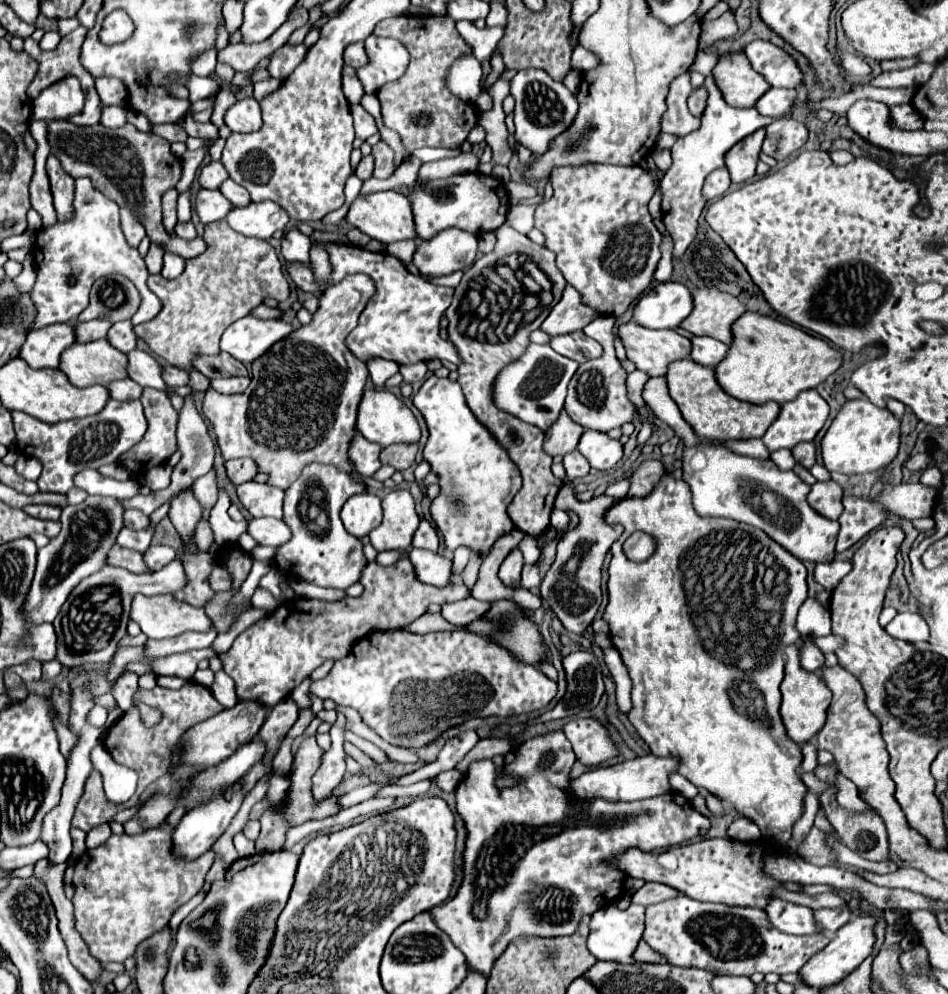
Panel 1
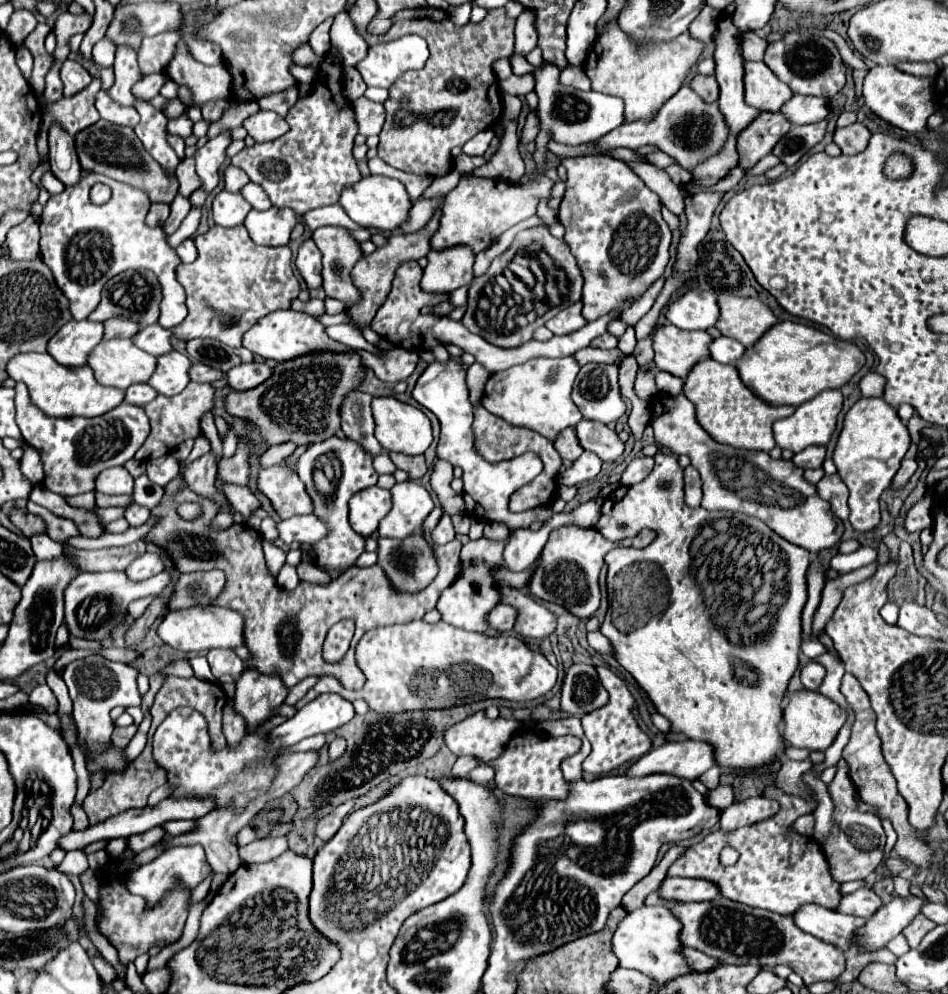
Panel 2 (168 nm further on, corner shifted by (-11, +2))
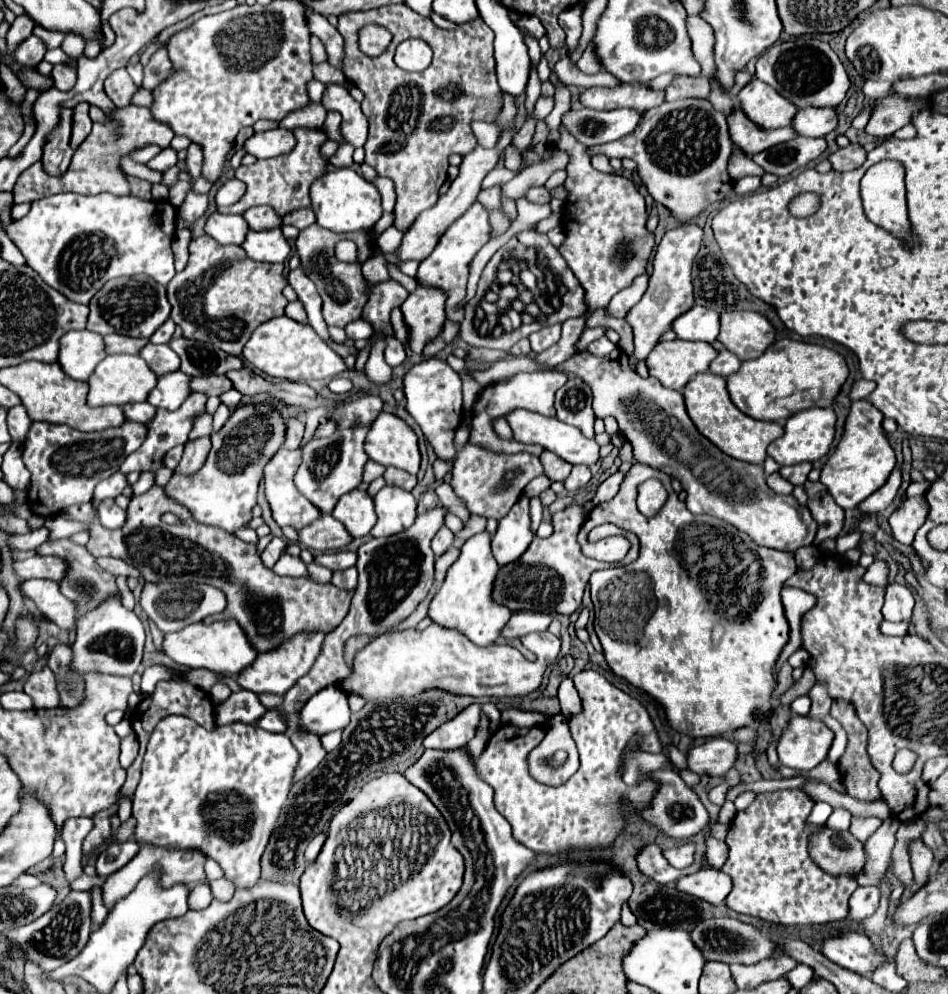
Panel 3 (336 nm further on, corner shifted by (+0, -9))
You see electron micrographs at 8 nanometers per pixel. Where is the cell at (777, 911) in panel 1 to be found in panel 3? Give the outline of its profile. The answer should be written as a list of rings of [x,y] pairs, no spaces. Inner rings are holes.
[[[848,932],[846,936],[824,940],[820,952],[838,966],[866,978],[870,978],[876,968],[880,968],[888,960],[882,952],[874,948],[868,936],[858,932]]]

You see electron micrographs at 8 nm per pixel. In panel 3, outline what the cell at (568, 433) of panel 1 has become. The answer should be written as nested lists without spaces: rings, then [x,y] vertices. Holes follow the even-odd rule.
[[[548,450],[540,454],[540,462],[542,462],[542,466],[544,466],[544,474],[546,474],[550,480],[560,480],[560,482],[564,482],[564,480],[568,478],[570,470],[572,470],[572,466],[570,466],[568,462],[564,462],[562,458],[558,458],[556,454],[552,454],[552,452],[548,452]]]

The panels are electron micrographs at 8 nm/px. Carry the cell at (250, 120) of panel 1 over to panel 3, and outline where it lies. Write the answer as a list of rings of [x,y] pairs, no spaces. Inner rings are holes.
[[[276,128],[276,130],[266,130],[260,134],[254,134],[244,144],[244,148],[250,154],[254,154],[256,158],[276,158],[276,156],[292,152],[294,144],[296,144],[296,140],[290,130]]]

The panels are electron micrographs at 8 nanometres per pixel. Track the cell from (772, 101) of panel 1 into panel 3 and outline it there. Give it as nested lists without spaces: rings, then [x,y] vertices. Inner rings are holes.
[[[804,108],[796,114],[792,126],[800,136],[810,136],[810,138],[826,136],[838,126],[836,110],[834,108]]]

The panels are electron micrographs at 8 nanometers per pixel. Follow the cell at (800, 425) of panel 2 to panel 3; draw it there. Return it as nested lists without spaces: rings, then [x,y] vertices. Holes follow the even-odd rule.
[[[832,408],[802,410],[788,418],[784,430],[786,430],[784,436],[780,440],[774,440],[768,446],[768,456],[772,456],[780,466],[790,466],[790,464],[800,464],[800,462],[816,462],[830,452],[830,446],[836,436],[836,414],[832,412]]]

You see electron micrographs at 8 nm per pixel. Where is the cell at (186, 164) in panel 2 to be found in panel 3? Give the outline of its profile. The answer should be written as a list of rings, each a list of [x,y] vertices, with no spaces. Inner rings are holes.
[[[190,144],[186,164],[188,164],[188,170],[190,170],[190,174],[192,174],[192,178],[194,178],[194,180],[202,174],[202,160],[204,160],[202,148],[200,148],[198,144]]]

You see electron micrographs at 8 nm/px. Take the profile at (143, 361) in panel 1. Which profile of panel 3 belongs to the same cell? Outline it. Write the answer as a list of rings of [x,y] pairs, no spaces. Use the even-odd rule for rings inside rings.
[[[182,370],[160,376],[158,386],[148,396],[148,402],[156,408],[176,410],[178,406],[182,406],[182,400],[186,400],[186,396],[190,396],[190,392],[192,392],[190,380],[192,380],[192,376],[186,378],[186,374]]]

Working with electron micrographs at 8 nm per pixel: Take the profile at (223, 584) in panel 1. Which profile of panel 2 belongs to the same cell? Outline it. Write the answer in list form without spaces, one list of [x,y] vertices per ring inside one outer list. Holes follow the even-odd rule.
[[[195,571],[183,573],[173,585],[173,599],[169,609],[185,609],[197,605],[209,605],[213,597],[221,593],[225,585],[225,573],[221,571]]]

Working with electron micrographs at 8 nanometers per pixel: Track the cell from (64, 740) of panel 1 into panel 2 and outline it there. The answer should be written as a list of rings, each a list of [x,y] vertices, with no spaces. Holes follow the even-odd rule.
[[[39,685],[29,693],[29,703],[45,713],[57,713],[57,697],[47,685]]]

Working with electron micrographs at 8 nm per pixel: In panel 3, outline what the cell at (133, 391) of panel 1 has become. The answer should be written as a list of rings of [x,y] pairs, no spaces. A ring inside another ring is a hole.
[[[140,402],[140,404],[126,404],[122,406],[126,420],[132,422],[140,422],[140,424],[148,424],[154,416],[156,416],[156,408],[150,406],[148,402]]]

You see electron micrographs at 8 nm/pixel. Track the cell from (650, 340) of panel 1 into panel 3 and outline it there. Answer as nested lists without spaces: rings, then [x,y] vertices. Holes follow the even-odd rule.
[[[676,338],[672,342],[658,342],[646,358],[646,364],[650,376],[658,378],[662,386],[682,390],[686,382],[694,378],[694,374],[706,372],[716,356],[718,352],[706,342]]]

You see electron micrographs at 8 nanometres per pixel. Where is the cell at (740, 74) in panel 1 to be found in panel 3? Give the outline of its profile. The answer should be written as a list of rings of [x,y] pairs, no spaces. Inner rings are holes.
[[[754,78],[750,84],[746,84],[740,90],[738,100],[740,100],[740,108],[746,112],[746,116],[762,128],[790,126],[798,112],[798,108],[794,108],[794,104],[790,104],[774,88],[770,88],[768,84],[764,84],[758,78]]]

